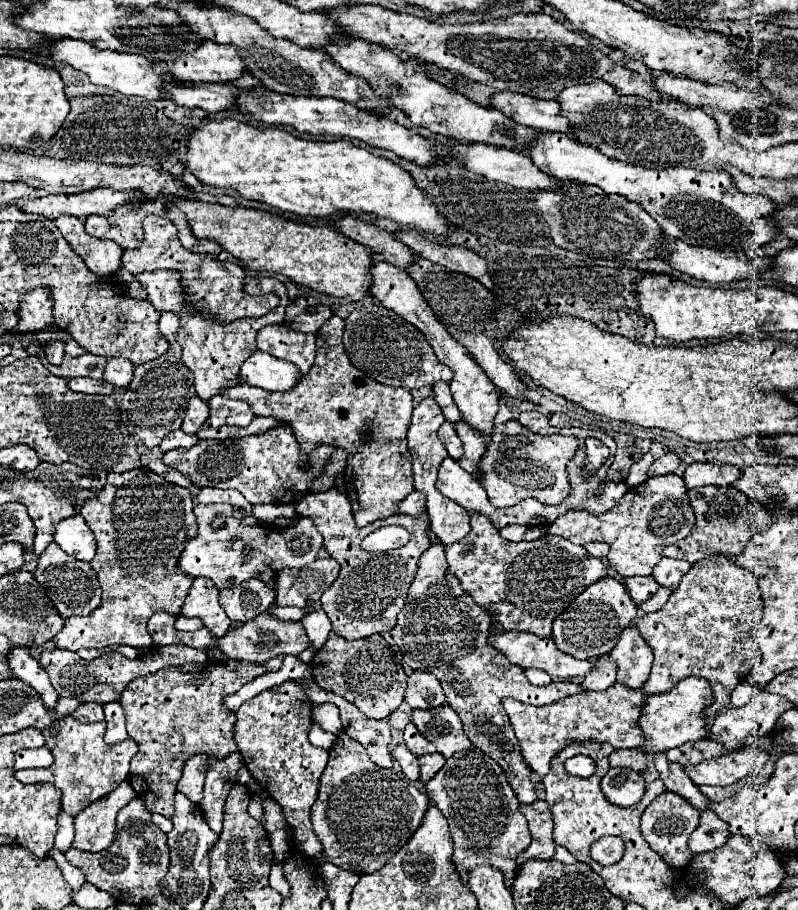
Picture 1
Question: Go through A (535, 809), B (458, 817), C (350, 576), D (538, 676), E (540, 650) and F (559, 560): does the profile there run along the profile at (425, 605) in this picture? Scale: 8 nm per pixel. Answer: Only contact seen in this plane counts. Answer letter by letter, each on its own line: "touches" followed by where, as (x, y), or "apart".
A: touches (529, 803)
B: touches (502, 769)
C: touches (409, 587)
D: touches (533, 683)
E: touches (503, 653)
F: touches (463, 589)

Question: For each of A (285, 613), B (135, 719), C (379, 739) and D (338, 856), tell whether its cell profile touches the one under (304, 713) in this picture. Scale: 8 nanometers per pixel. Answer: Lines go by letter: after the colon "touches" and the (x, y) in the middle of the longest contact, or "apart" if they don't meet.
A: apart
B: touches (234, 730)
C: touches (304, 691)
D: touches (313, 803)

